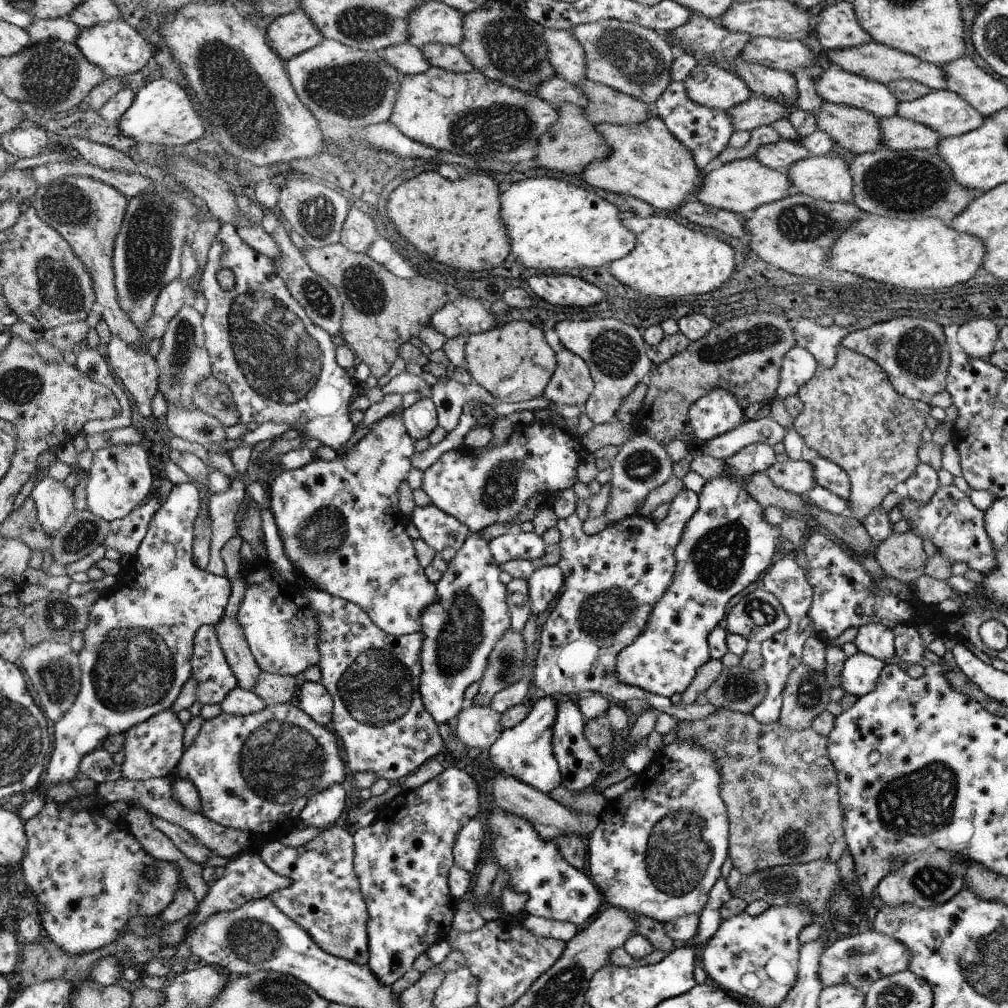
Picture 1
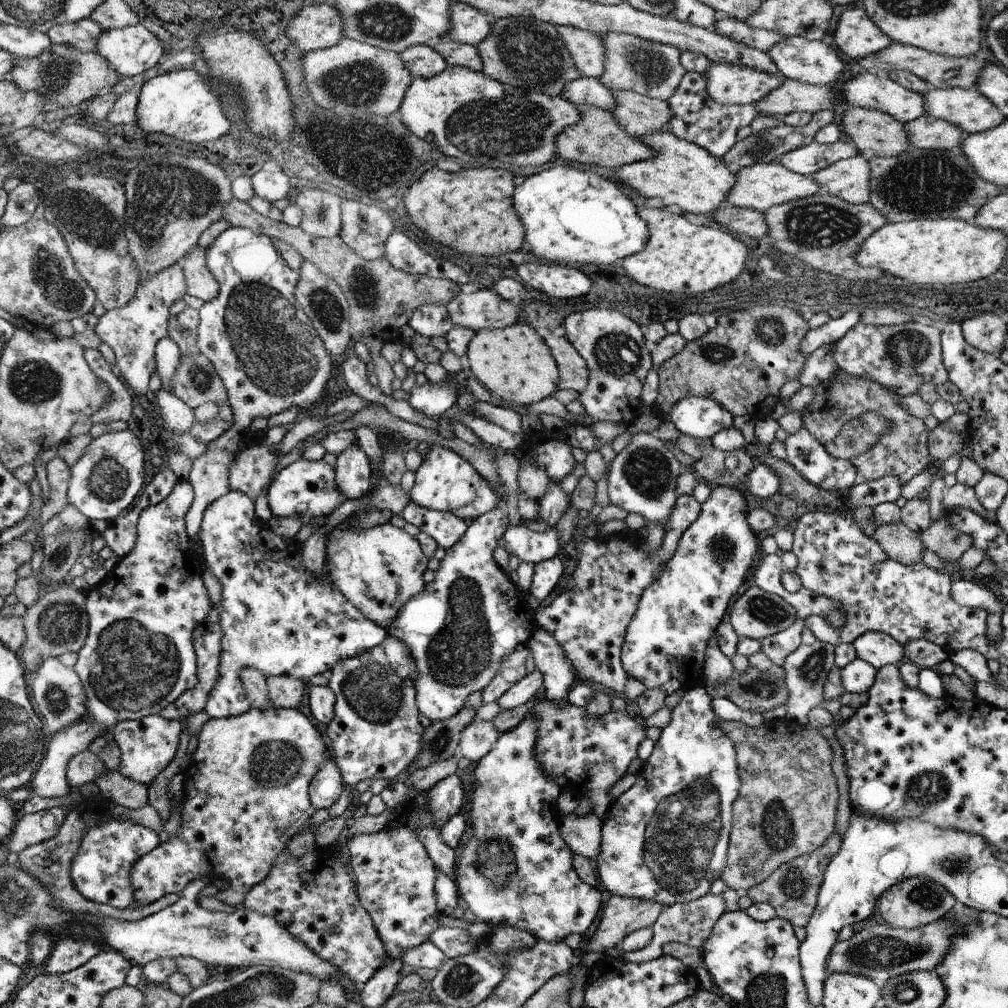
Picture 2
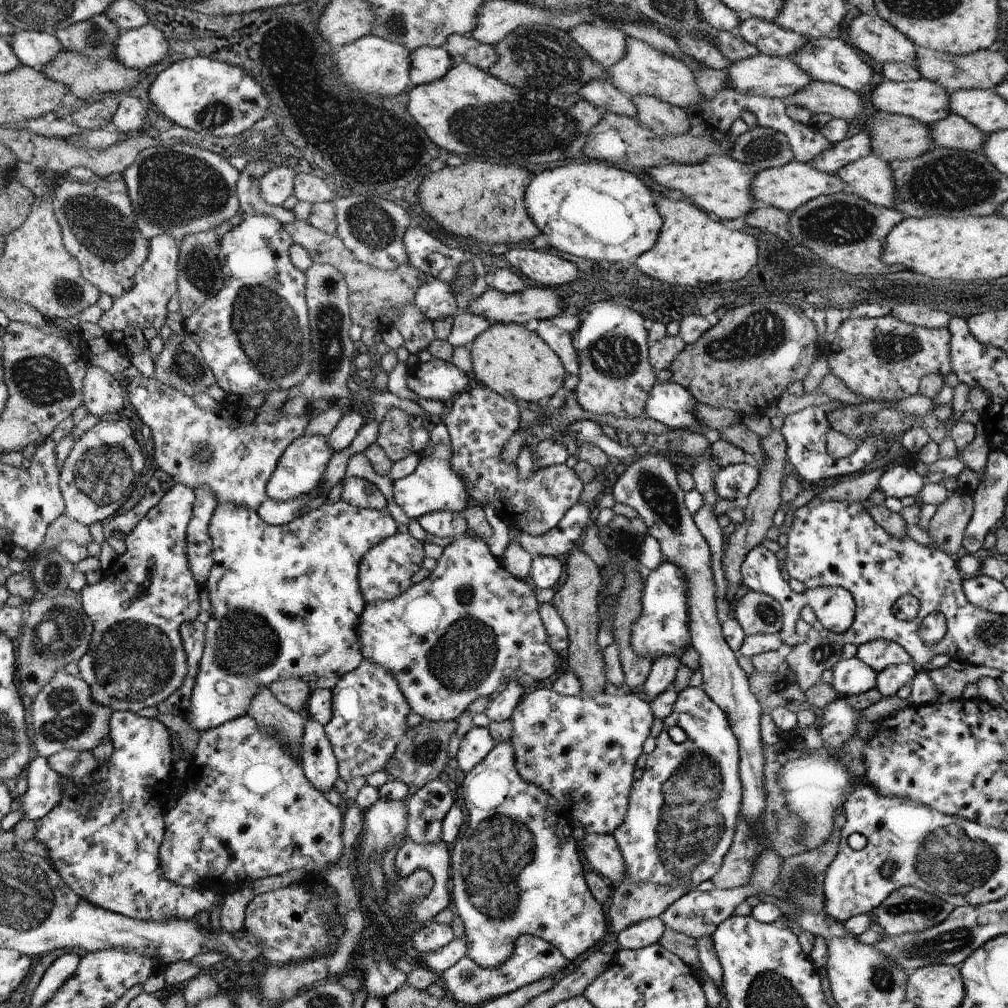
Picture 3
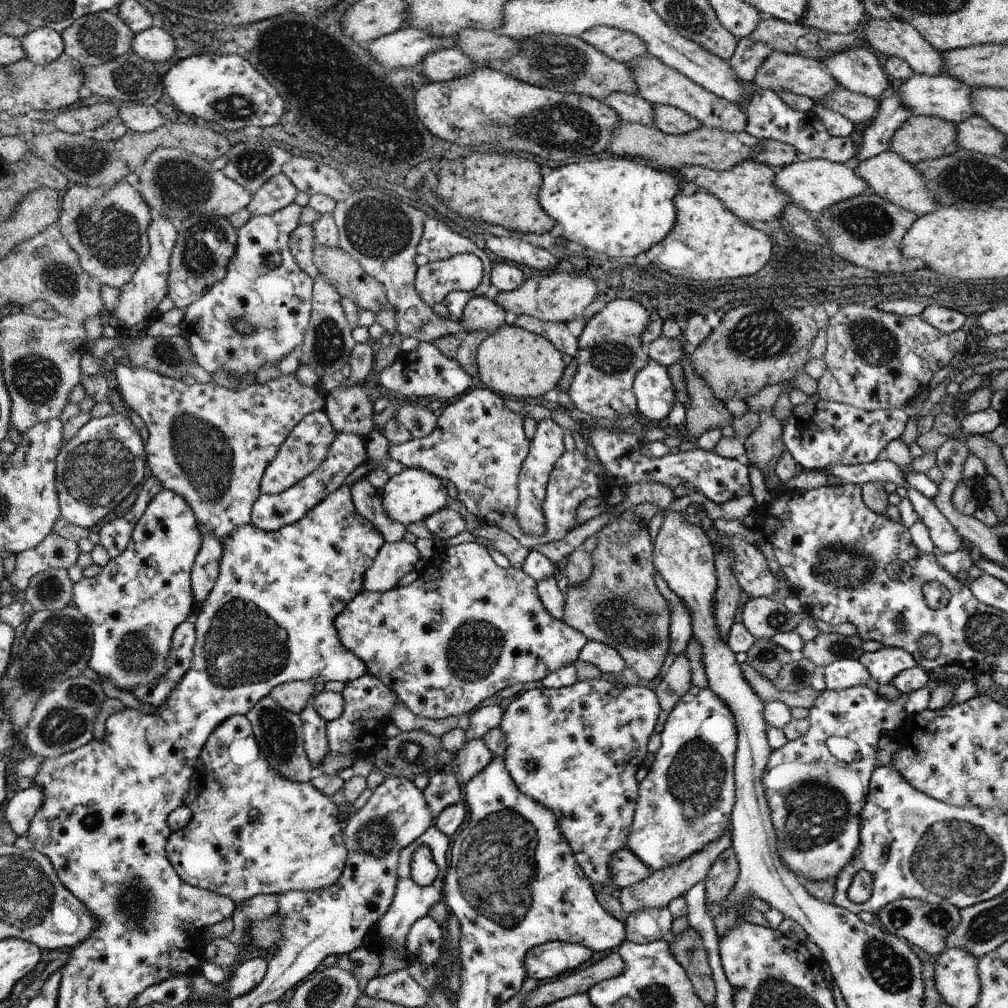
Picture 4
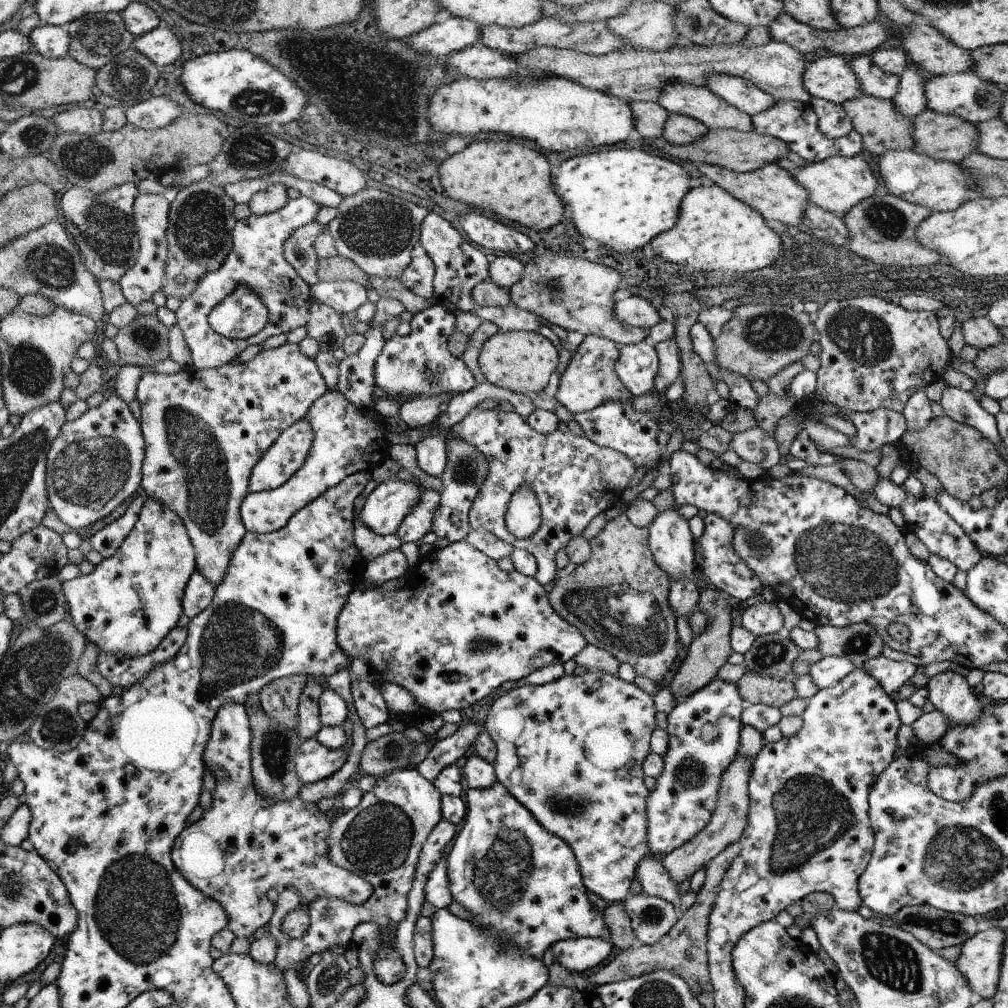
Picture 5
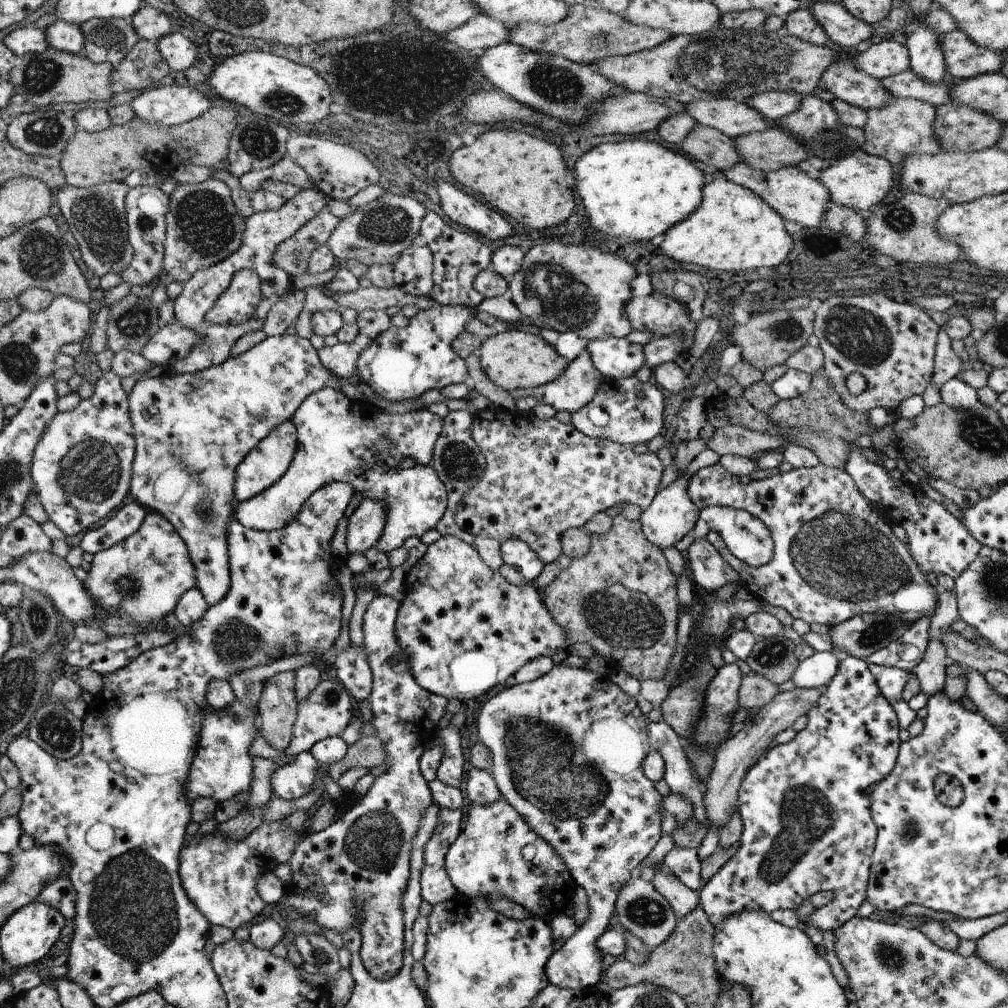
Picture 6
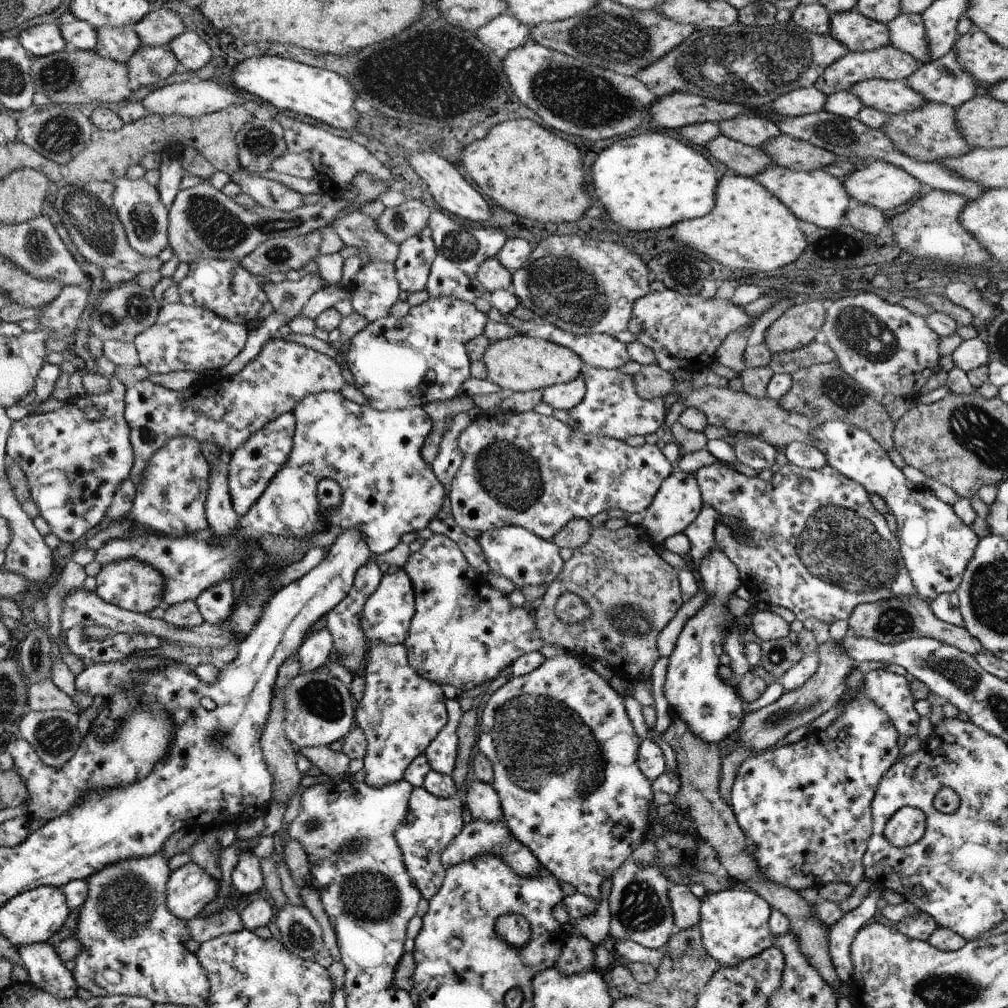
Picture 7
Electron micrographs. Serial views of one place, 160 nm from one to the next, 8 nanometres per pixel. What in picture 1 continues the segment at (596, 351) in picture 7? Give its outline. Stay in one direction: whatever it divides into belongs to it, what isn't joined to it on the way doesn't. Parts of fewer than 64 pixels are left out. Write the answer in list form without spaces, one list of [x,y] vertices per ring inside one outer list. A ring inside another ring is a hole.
[[[718,387],[693,403],[689,422],[694,436],[707,441],[746,423],[747,412],[729,390]]]

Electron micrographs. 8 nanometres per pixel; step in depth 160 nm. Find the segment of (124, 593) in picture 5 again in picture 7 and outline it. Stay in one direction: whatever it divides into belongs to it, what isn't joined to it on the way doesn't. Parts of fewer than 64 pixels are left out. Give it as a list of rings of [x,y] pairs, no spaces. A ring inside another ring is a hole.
[[[323,391],[317,394],[308,394],[308,397],[305,397],[303,401],[295,407],[295,410],[292,410],[292,414],[295,416],[295,437],[294,437],[294,449],[291,451],[291,457],[288,458],[287,465],[283,467],[276,474],[275,478],[272,478],[270,485],[267,487],[267,491],[263,494],[263,497],[259,499],[248,510],[247,514],[239,516],[238,526],[226,534],[226,536],[220,536],[213,532],[211,537],[207,540],[202,538],[194,538],[194,536],[186,538],[170,538],[170,536],[160,536],[158,534],[138,534],[138,536],[132,536],[132,538],[125,539],[113,539],[108,543],[105,543],[100,549],[95,552],[95,560],[98,561],[102,566],[107,566],[108,562],[117,562],[120,561],[120,558],[136,558],[140,562],[147,563],[148,566],[158,567],[160,571],[163,572],[164,579],[167,580],[165,593],[163,594],[163,606],[173,606],[178,603],[182,603],[188,600],[196,601],[200,594],[204,593],[204,590],[211,589],[212,586],[216,584],[222,584],[224,580],[232,580],[232,576],[241,574],[241,571],[248,569],[248,564],[252,560],[252,550],[254,550],[254,544],[259,544],[260,538],[264,537],[265,534],[272,534],[274,536],[282,536],[284,538],[301,538],[313,535],[319,528],[322,526],[320,522],[326,522],[326,529],[330,529],[330,526],[340,526],[344,531],[346,530],[360,530],[364,534],[364,538],[367,538],[367,545],[371,549],[371,554],[384,554],[389,550],[395,548],[398,545],[398,542],[401,541],[402,536],[406,532],[416,533],[417,530],[424,530],[430,524],[430,520],[440,512],[442,508],[442,502],[446,499],[446,494],[444,492],[444,486],[436,479],[436,476],[433,474],[433,470],[430,464],[426,463],[422,456],[420,456],[420,448],[426,440],[426,436],[430,434],[430,428],[432,428],[432,420],[430,416],[424,411],[423,407],[414,407],[403,410],[384,410],[378,411],[375,408],[372,408],[368,405],[362,405],[359,403],[351,402],[344,398],[340,393],[333,391]],[[326,478],[333,479],[335,482],[339,483],[339,486],[343,488],[343,502],[340,502],[340,507],[336,510],[328,510],[324,514],[324,508],[319,503],[320,498],[318,494],[319,483]]]

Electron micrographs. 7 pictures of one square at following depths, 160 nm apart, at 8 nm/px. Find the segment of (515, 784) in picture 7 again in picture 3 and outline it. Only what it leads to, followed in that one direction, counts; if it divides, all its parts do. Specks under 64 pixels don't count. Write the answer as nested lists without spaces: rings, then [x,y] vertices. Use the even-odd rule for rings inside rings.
[[[536,688],[534,692],[525,694],[518,706],[514,709],[510,720],[513,724],[513,733],[511,740],[515,750],[515,765],[520,776],[529,783],[541,786],[549,795],[557,798],[566,808],[573,820],[578,820],[584,825],[586,833],[594,833],[601,835],[611,835],[620,824],[623,823],[628,805],[629,794],[634,784],[634,770],[636,770],[636,760],[643,752],[644,741],[651,735],[651,726],[653,725],[655,716],[651,709],[651,703],[644,696],[632,693],[630,690],[623,690],[620,696],[610,695],[600,692],[595,695],[581,692],[580,695],[566,696],[558,694],[553,688]]]

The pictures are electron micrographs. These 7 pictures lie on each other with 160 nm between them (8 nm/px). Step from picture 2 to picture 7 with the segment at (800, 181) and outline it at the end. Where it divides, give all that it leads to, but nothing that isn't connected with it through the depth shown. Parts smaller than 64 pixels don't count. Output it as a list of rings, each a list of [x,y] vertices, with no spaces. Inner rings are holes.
[[[870,160],[858,164],[855,172],[852,172],[843,181],[843,184],[848,196],[852,199],[860,202],[860,204],[874,206],[882,212],[899,208],[902,204],[908,204],[910,200],[914,200],[916,196],[922,196],[927,191],[927,187],[922,182],[918,182],[914,176],[905,172],[902,168],[882,160]]]

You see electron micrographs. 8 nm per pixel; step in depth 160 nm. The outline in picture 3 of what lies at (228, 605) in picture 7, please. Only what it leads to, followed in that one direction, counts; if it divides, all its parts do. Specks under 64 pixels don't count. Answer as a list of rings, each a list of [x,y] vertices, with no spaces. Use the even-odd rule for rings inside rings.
[[[130,372],[130,383],[128,392],[126,396],[130,398],[130,402],[132,406],[136,409],[136,412],[139,414],[139,417],[143,421],[143,424],[148,425],[152,433],[152,438],[155,444],[155,460],[160,466],[160,469],[164,470],[172,476],[173,481],[175,483],[182,483],[186,486],[189,486],[192,490],[199,489],[200,485],[208,485],[210,490],[213,490],[213,493],[217,496],[217,506],[220,503],[232,503],[236,506],[242,505],[248,509],[254,509],[258,511],[260,505],[263,504],[264,501],[267,500],[267,484],[268,481],[271,480],[272,476],[274,476],[274,472],[276,468],[278,468],[278,464],[280,460],[282,460],[283,454],[286,452],[288,448],[291,446],[291,442],[295,441],[298,437],[302,437],[304,434],[304,430],[310,420],[310,418],[304,414],[296,417],[281,417],[282,408],[276,410],[270,410],[268,412],[264,412],[261,410],[260,406],[251,406],[246,402],[239,402],[236,405],[229,405],[227,402],[222,402],[220,407],[220,412],[215,414],[214,412],[208,412],[205,410],[200,410],[198,406],[194,403],[194,398],[192,396],[185,395],[184,393],[176,390],[174,387],[165,385],[160,381],[154,379],[147,379],[143,376]]]

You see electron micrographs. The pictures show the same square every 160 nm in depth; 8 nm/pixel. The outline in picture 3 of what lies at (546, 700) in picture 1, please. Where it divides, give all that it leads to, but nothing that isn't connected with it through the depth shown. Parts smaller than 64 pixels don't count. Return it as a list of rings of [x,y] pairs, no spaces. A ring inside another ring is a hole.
[[[504,741],[494,745],[494,748],[487,754],[486,758],[478,763],[463,780],[463,796],[466,810],[468,810],[468,828],[462,828],[456,840],[450,845],[451,854],[451,898],[452,909],[456,916],[460,916],[464,921],[465,937],[468,941],[468,955],[476,963],[476,965],[484,968],[494,968],[502,962],[506,961],[509,954],[512,954],[515,940],[526,933],[534,934],[543,938],[549,943],[558,946],[560,952],[566,956],[569,961],[580,956],[582,952],[586,952],[588,948],[602,943],[604,935],[609,928],[606,926],[606,907],[602,906],[590,892],[585,881],[584,869],[578,851],[576,841],[572,837],[573,819],[568,813],[568,808],[564,806],[557,798],[549,795],[541,786],[534,785],[525,781],[518,772],[515,765],[515,750],[512,741]]]

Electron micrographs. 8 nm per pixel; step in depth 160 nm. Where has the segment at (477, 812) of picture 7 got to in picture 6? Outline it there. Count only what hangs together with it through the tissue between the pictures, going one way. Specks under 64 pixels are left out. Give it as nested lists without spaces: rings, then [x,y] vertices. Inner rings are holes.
[[[472,767],[466,773],[468,774],[468,780],[466,780],[466,796],[473,803],[484,806],[499,800],[501,792],[491,772]]]

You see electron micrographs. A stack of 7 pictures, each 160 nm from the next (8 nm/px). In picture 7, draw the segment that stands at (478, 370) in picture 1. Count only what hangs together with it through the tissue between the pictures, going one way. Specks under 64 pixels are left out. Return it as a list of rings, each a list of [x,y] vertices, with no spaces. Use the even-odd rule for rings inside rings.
[[[527,335],[491,342],[484,352],[482,362],[487,369],[487,379],[505,393],[544,390],[553,385],[568,383],[576,380],[588,368],[570,348]]]

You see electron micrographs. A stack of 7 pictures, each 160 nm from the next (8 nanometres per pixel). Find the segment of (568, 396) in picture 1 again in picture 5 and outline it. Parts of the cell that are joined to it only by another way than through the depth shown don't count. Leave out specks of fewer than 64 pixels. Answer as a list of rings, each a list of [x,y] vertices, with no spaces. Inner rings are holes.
[[[512,301],[507,307],[478,307],[476,313],[482,320],[493,322],[500,331],[535,331],[541,326],[534,313],[518,308]]]

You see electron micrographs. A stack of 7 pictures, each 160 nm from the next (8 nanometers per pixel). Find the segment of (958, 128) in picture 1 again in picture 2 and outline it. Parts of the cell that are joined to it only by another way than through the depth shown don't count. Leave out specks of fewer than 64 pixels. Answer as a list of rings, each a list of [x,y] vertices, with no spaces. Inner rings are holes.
[[[974,88],[932,89],[923,96],[923,107],[926,115],[952,123],[967,135],[990,130],[1006,118]]]

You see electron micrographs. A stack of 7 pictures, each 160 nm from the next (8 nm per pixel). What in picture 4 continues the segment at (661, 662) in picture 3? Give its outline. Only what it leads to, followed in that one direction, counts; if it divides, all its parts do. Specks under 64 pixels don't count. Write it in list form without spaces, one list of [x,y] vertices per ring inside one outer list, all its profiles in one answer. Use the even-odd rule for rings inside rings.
[[[659,572],[654,573],[654,583],[662,596],[670,604],[670,642],[664,668],[670,666],[677,656],[680,656],[688,648],[688,642],[692,640],[691,618],[684,603],[670,590],[666,580]]]

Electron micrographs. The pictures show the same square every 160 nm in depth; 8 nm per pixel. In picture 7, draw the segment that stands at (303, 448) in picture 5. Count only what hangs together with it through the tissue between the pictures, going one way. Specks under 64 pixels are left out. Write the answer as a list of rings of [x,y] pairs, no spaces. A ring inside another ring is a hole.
[[[292,412],[282,414],[275,421],[268,422],[259,431],[252,434],[244,445],[234,450],[230,466],[230,494],[232,507],[236,514],[243,516],[267,491],[272,478],[276,477],[291,457],[294,449],[295,416]]]

